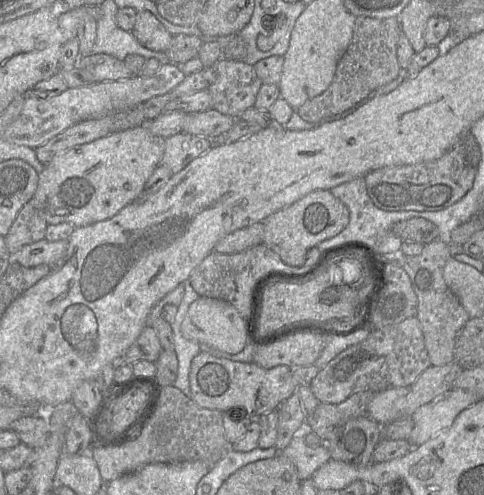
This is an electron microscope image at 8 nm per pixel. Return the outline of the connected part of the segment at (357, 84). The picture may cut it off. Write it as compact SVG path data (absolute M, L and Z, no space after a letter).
M356 17L349 46L337 64L336 72L329 87L320 95L307 100L297 112L306 122L321 124L332 121L329 118L340 114L372 91L396 79L402 72L397 59L397 43L401 34L399 18Z

